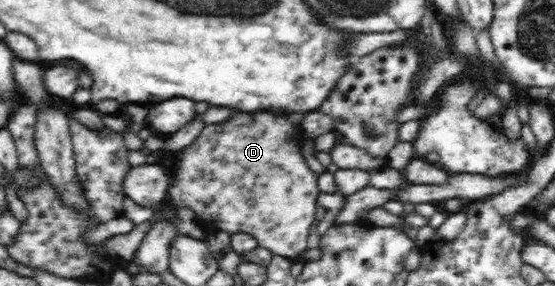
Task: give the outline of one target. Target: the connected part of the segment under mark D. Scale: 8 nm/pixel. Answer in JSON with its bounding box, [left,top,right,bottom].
[168,111,320,261]

